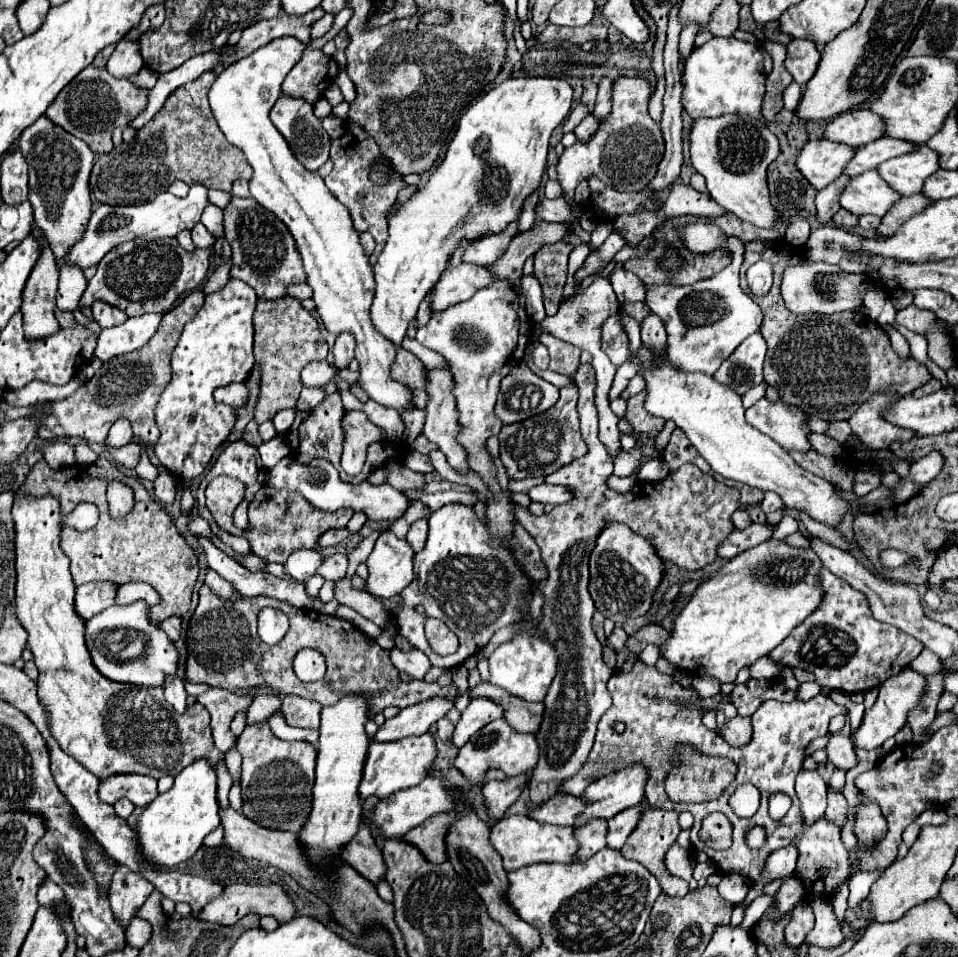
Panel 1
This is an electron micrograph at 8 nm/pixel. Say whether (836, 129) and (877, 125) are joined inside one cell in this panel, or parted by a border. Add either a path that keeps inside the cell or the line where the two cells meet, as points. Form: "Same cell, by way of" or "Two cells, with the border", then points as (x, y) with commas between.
Same cell, by way of (843, 133), (875, 123)

